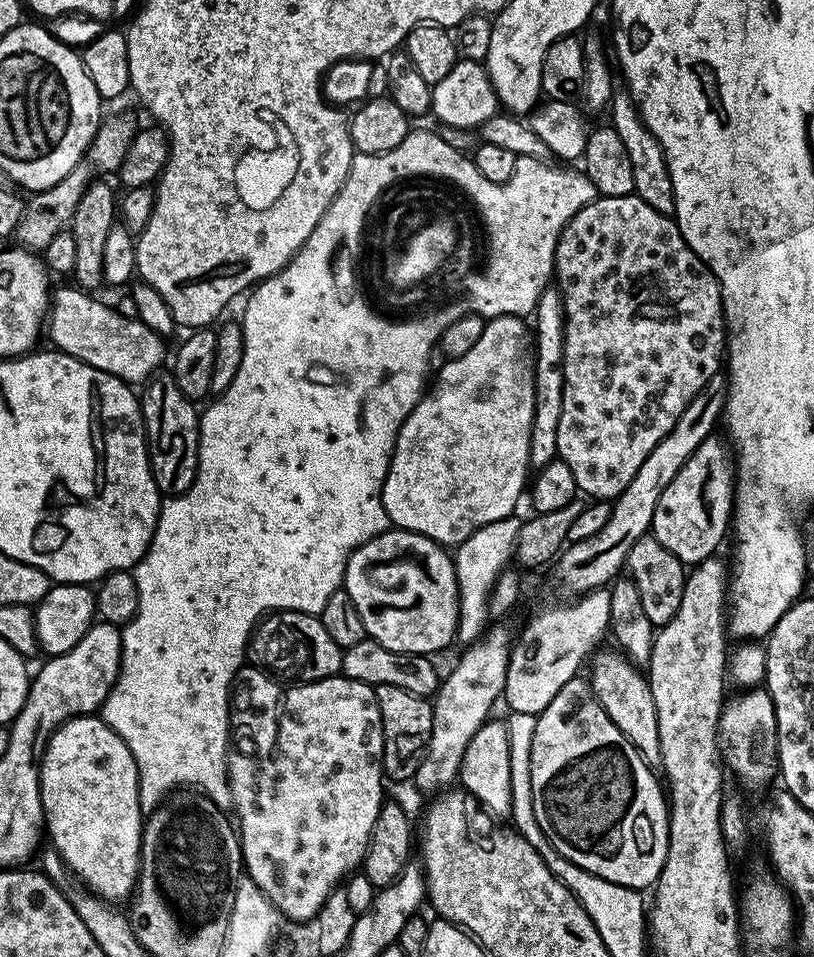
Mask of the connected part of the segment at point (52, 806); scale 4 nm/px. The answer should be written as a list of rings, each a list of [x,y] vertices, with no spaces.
[[[96,714],[73,716],[48,737],[38,767],[46,832],[49,837],[52,835],[51,847],[63,858],[73,877],[92,895],[109,902],[127,901],[138,883],[142,839],[140,775],[134,758],[126,742],[122,742]]]

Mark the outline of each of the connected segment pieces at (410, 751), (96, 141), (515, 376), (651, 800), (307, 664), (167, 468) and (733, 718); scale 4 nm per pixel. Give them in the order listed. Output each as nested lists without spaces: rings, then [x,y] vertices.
[[[375,685],[384,731],[384,775],[389,781],[415,777],[422,766],[432,733],[432,700],[398,686]]]
[[[112,116],[101,123],[99,130],[92,139],[91,146],[85,152],[85,160],[76,164],[73,171],[70,172],[61,182],[47,188],[47,190],[35,193],[29,197],[24,205],[24,213],[18,222],[14,233],[14,240],[21,248],[26,248],[30,252],[37,254],[43,253],[44,249],[54,236],[60,231],[67,229],[77,210],[78,202],[81,201],[84,189],[91,183],[94,173],[92,167],[98,171],[98,174],[108,174],[104,172],[119,173],[122,166],[122,158],[126,158],[128,143],[132,141],[134,127],[124,116]]]
[[[498,316],[489,319],[482,330],[482,338],[478,338],[478,343],[469,352],[462,354],[462,358],[446,360],[445,365],[435,373],[436,381],[433,384],[431,381],[430,387],[414,406],[414,410],[408,415],[406,422],[402,422],[382,490],[384,509],[389,521],[397,529],[405,532],[417,532],[430,538],[435,544],[458,546],[470,533],[486,527],[490,522],[505,520],[507,516],[511,516],[517,511],[516,503],[519,502],[523,492],[525,495],[526,485],[530,480],[528,454],[530,452],[530,426],[534,422],[534,370],[536,369],[534,340],[530,335],[529,325],[527,328],[524,323],[525,321],[519,316]]]
[[[577,678],[566,682],[566,686],[562,686],[562,690],[558,690],[558,694],[554,694],[554,702],[550,702],[550,706],[546,706],[546,710],[542,710],[536,716],[534,742],[530,750],[530,786],[532,787],[536,827],[542,833],[543,839],[549,840],[554,846],[554,850],[558,850],[558,854],[562,858],[574,862],[579,868],[594,874],[598,878],[606,878],[606,882],[614,882],[618,886],[637,890],[651,889],[666,862],[666,854],[668,853],[668,802],[661,781],[658,776],[658,781],[656,781],[656,776],[652,772],[655,771],[644,761],[644,755],[629,742],[626,734],[622,734],[622,730],[618,730],[618,726],[614,726],[614,722],[608,717],[606,710],[592,692],[591,683],[587,679]]]
[[[273,612],[253,631],[246,656],[258,671],[273,676],[276,679],[273,681],[311,682],[337,675],[344,653],[334,638],[326,634],[326,626],[322,626],[319,616],[305,612]]]
[[[157,374],[143,388],[142,415],[152,477],[156,488],[165,497],[181,496],[190,490],[200,461],[200,418],[197,405],[186,394],[182,394],[182,390],[178,390],[176,379],[171,374]]]
[[[756,686],[751,690],[744,690],[741,696],[727,701],[720,710],[720,755],[727,771],[732,772],[748,788],[764,788],[778,776],[778,726],[774,718],[774,702],[770,694],[763,687]]]

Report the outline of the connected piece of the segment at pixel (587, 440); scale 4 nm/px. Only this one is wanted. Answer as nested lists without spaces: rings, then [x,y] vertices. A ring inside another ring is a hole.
[[[635,194],[630,196],[598,195],[595,200],[591,200],[588,205],[578,210],[578,214],[574,214],[574,218],[570,218],[570,222],[566,222],[566,226],[556,243],[554,280],[564,303],[564,389],[562,390],[562,418],[558,418],[558,450],[556,455],[562,462],[566,462],[566,466],[570,466],[570,474],[574,474],[576,487],[585,497],[592,496],[588,498],[593,501],[607,500],[612,502],[626,490],[626,486],[630,486],[630,478],[634,478],[634,474],[638,474],[638,466],[642,466],[642,462],[646,462],[650,450],[654,450],[654,446],[658,446],[658,442],[662,442],[662,438],[666,438],[666,434],[670,434],[670,430],[674,430],[674,422],[678,422],[678,418],[682,418],[682,410],[686,410],[686,406],[690,406],[690,402],[696,397],[698,390],[702,390],[702,386],[706,386],[706,382],[710,382],[710,378],[721,371],[722,357],[726,352],[726,329],[724,327],[724,303],[720,293],[720,282],[714,278],[711,270],[697,258],[694,250],[690,250],[690,246],[682,238],[680,227],[676,224],[675,219],[654,210],[654,206],[650,206],[642,197]]]

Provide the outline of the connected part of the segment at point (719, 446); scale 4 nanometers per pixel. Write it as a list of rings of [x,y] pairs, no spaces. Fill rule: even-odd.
[[[707,436],[702,446],[690,454],[682,470],[674,474],[674,482],[662,490],[654,510],[651,535],[685,566],[695,566],[713,555],[724,540],[724,532],[726,536],[730,528],[734,507],[734,460],[729,445],[718,436]]]

